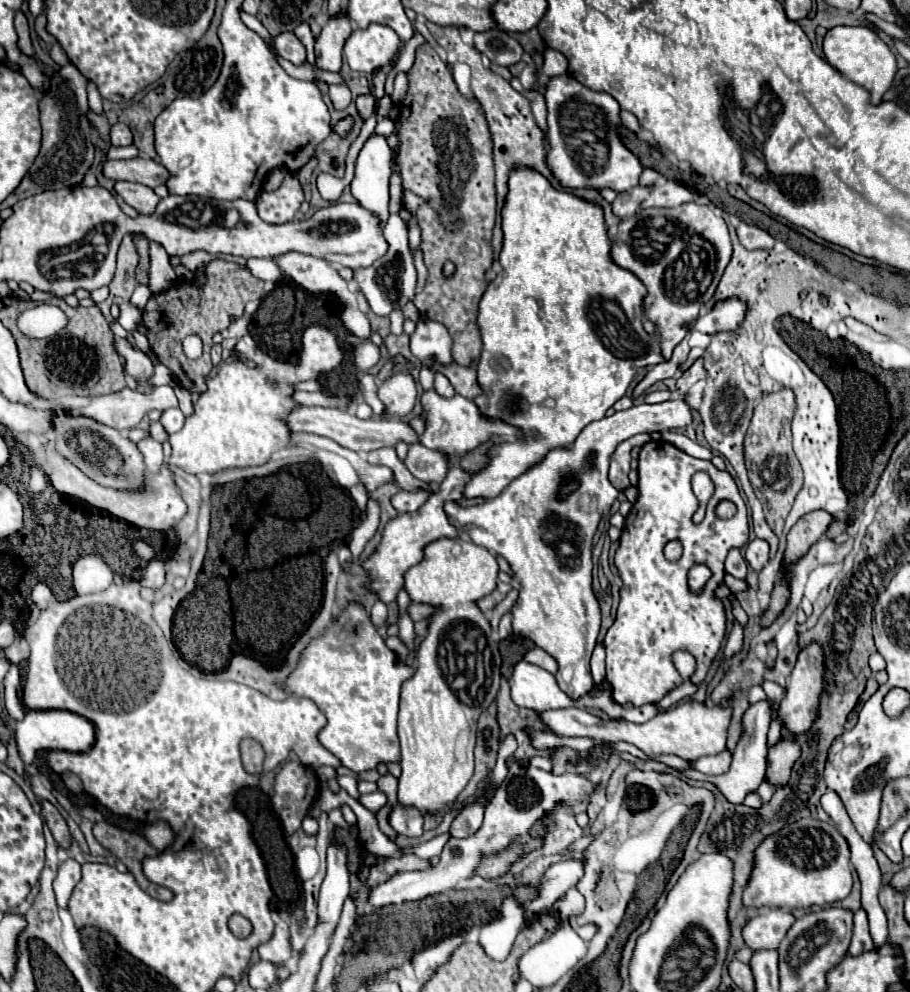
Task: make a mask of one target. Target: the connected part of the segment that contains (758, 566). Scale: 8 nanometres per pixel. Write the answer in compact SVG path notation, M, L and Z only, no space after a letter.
M752 539L746 547L746 561L754 571L762 571L762 567L768 563L770 545L764 539Z

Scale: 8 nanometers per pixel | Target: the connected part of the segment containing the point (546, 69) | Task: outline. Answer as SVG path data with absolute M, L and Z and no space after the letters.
M546 49L542 53L544 61L542 61L542 73L546 73L546 77L554 77L554 75L562 75L566 73L566 67L568 67L568 61L566 57L560 53L560 51L554 51L554 49Z

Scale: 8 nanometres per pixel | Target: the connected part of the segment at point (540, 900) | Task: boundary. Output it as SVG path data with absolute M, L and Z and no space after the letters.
M570 859L552 865L538 883L538 897L526 903L526 909L540 915L552 909L552 903L558 901L570 887L574 887L584 875L584 859Z

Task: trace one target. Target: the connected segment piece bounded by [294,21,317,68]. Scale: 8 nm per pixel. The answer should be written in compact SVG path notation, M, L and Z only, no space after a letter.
M302 21L302 23L299 23L297 27L294 30L295 35L298 37L298 39L302 42L302 44L305 46L307 51L307 61L314 66L314 68L317 68L316 62L315 62L315 53L314 53L314 44L315 39L312 35L311 29L305 21Z

